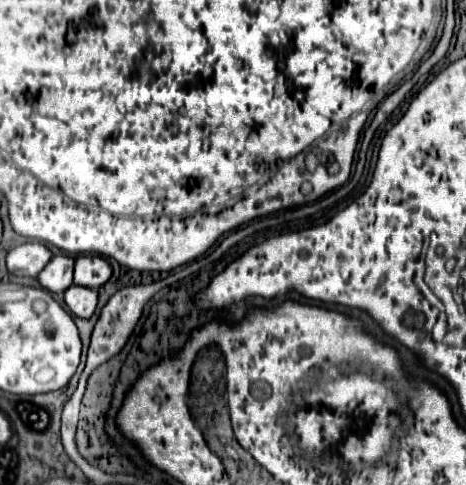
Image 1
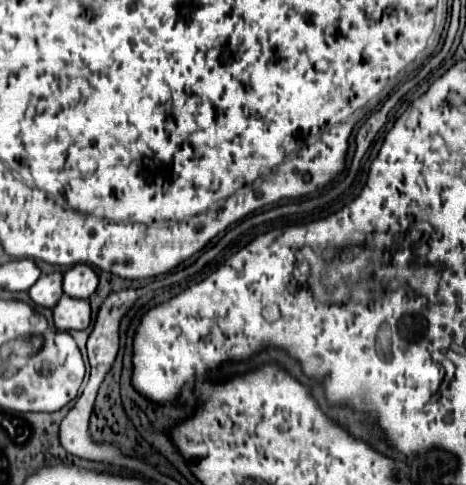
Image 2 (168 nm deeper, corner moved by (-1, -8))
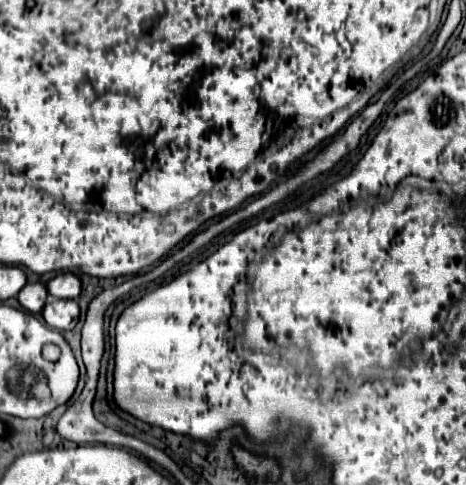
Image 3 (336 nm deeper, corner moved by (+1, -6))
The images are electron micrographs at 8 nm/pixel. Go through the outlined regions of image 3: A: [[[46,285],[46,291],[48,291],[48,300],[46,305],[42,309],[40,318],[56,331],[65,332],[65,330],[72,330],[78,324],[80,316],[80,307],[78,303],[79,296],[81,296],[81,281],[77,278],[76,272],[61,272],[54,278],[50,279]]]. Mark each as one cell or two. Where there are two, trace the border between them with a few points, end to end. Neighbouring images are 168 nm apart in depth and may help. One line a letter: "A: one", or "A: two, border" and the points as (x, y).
A: two, border (49, 295), (63, 298), (77, 300)

